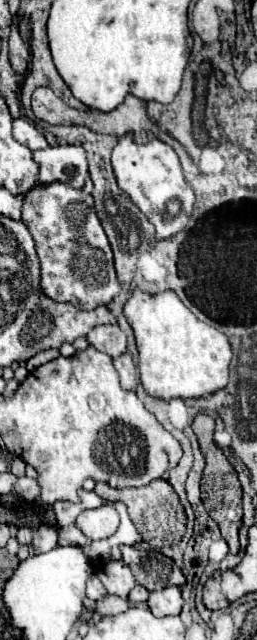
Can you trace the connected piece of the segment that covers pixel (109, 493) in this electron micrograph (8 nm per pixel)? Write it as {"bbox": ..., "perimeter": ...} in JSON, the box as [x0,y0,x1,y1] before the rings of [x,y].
{"bbox":[94,480,188,548],"perimeter":[[[154,480],[154,482],[150,482],[148,486],[142,486],[142,488],[112,488],[106,482],[96,482],[94,492],[108,502],[116,502],[116,500],[124,502],[128,506],[128,514],[130,514],[136,530],[142,534],[142,540],[148,542],[152,548],[172,546],[172,544],[178,544],[184,538],[188,518],[186,518],[184,506],[182,506],[178,494],[174,492],[174,488],[170,486],[170,482]]]}

